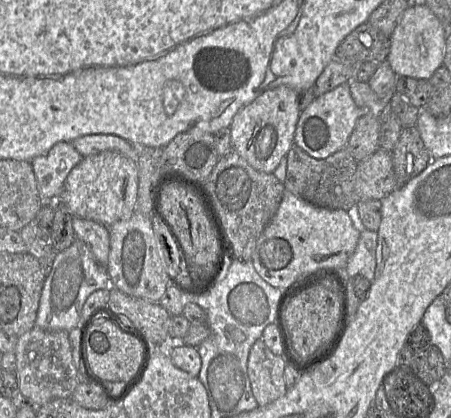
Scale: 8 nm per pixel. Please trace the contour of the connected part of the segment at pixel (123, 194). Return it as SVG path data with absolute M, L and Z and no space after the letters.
M105 151L83 159L68 174L60 203L73 217L92 220L107 227L134 213L139 184L137 161L118 152Z

